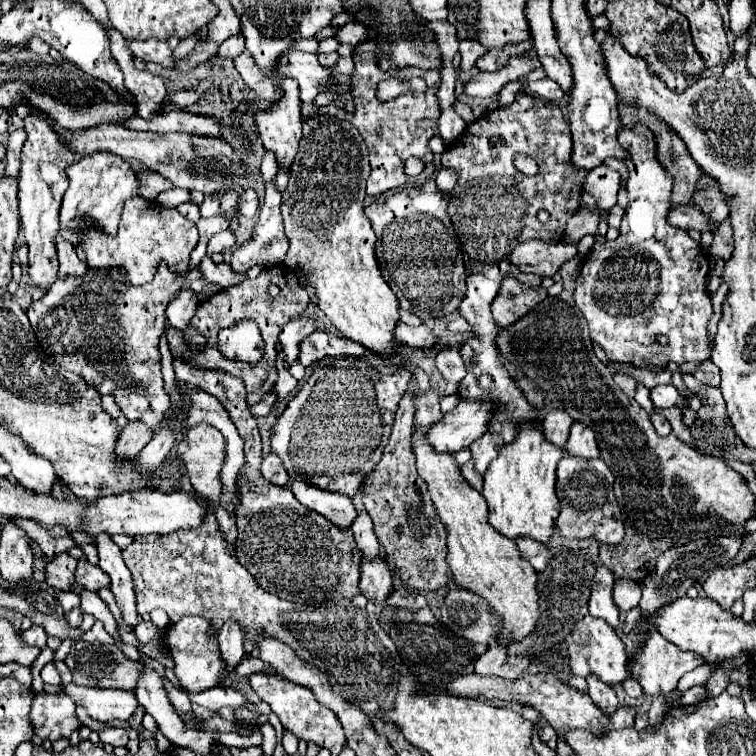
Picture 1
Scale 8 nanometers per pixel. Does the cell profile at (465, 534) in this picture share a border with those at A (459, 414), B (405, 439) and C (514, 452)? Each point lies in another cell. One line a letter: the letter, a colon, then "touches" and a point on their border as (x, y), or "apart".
A: touches (430, 444)
B: touches (426, 487)
C: touches (488, 518)

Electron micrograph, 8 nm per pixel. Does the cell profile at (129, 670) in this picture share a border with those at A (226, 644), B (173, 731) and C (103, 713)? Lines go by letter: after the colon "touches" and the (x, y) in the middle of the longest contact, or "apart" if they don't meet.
A: apart
B: touches (139, 678)
C: touches (102, 688)

